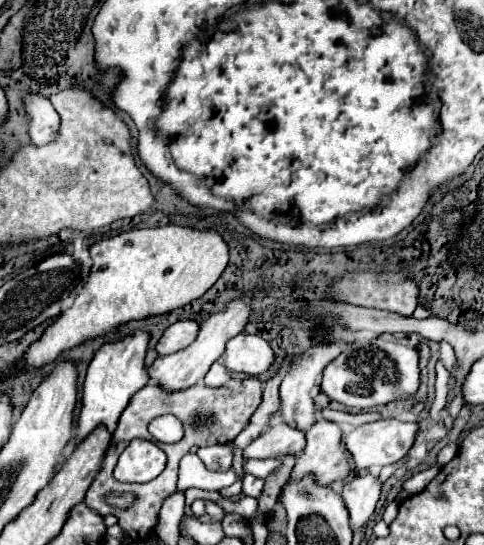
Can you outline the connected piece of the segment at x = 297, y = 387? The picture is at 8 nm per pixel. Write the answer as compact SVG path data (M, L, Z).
M321 343L321 345L315 345L311 349L307 349L303 353L303 357L299 357L287 377L283 379L279 391L281 391L281 417L283 421L289 425L289 427L299 427L301 431L307 431L311 427L311 423L315 423L315 405L313 405L313 399L311 399L311 387L317 383L317 379L321 377L321 371L325 369L327 363L331 363L339 353L341 353L341 345L343 343Z

